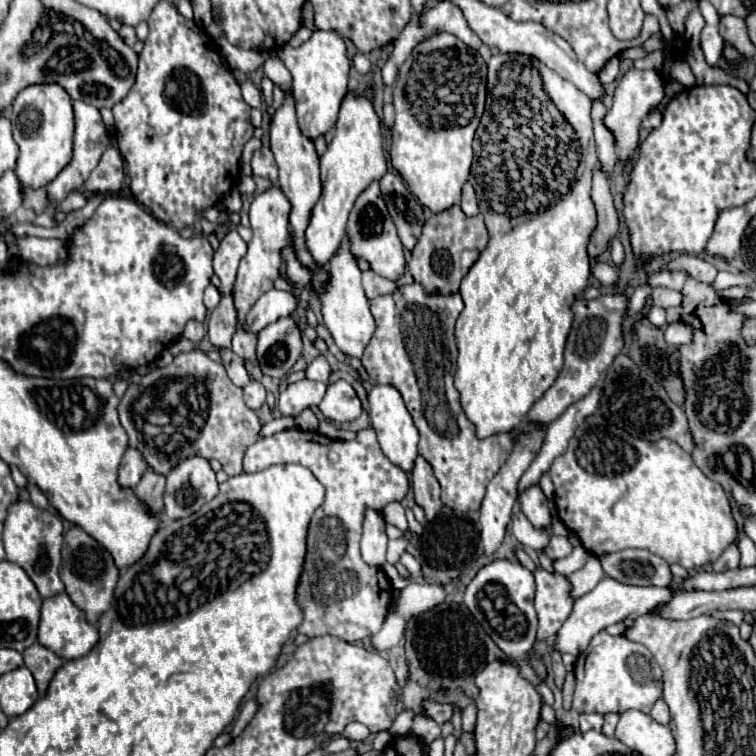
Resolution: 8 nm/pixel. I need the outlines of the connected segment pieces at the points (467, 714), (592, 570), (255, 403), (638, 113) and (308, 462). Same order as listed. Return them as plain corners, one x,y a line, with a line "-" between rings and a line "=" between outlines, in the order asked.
471,703
463,709
463,725
461,725
461,733
473,733
475,729
475,721
477,721
477,707
=
589,557
589,561
585,563
585,567
581,571
575,571
575,573
567,575
567,581
571,585
569,595
573,599
577,599
577,597
589,593
601,581
601,577
605,577
605,573
601,571
599,559
597,557
=
251,381
247,387
243,387
243,395
245,395
245,403
249,409
257,411
263,403
265,403
265,387
259,381
=
631,69
627,71
621,81
619,87
615,89
615,97
613,97
613,105
607,111
607,115
603,117
605,127
613,133
615,139
615,149
617,149
617,157
621,165
627,165
627,161
631,159
633,151
639,145
639,129
641,129
641,121
643,117
655,109
661,99
663,99
663,81
659,77
657,71
639,71
639,69
=
295,427
279,431
247,447
243,471
257,473
279,463
299,463
309,467
327,489
325,501
315,511
309,525
307,557
297,589
299,603
305,609
299,633
309,637
333,635
347,643
357,643
375,635
387,617
391,595
381,599
381,569
369,567
359,559
361,527
367,507
383,511
389,501
403,501
409,491
407,473
389,463
371,427
359,431
353,441
335,441
321,433

